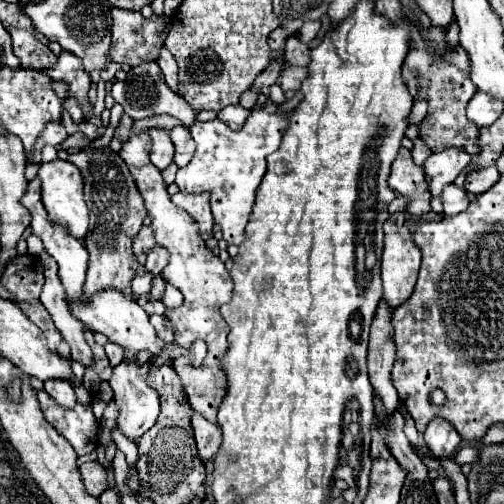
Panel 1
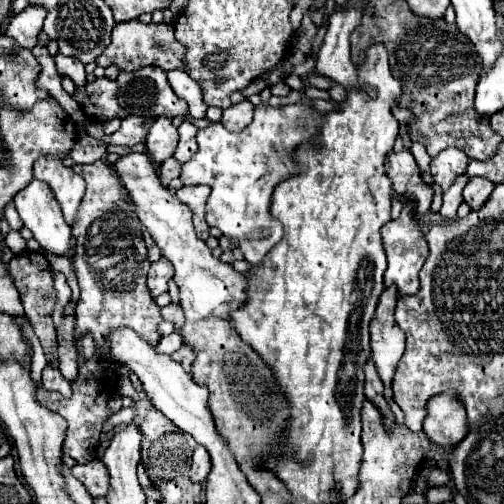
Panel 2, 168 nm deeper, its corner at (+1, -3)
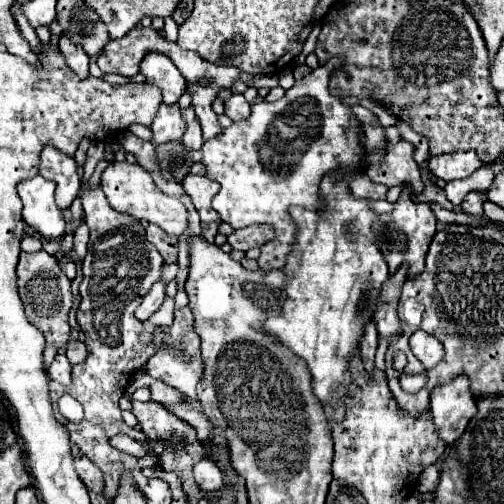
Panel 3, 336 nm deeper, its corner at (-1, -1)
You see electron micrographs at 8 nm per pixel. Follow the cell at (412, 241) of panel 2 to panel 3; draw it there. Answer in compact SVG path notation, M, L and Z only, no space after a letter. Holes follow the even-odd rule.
M408 188L402 190L402 194L400 194L400 198L396 200L394 210L392 210L390 216L392 216L394 228L406 238L406 242L404 242L404 240L402 240L402 242L400 242L400 240L396 240L396 242L392 242L392 240L380 242L380 252L382 252L382 256L384 256L386 264L388 264L388 270L390 270L390 274L394 274L396 268L398 268L402 262L408 262L408 264L410 264L410 276L418 276L418 274L424 270L424 258L426 258L428 246L430 246L430 242L432 242L432 236L436 234L436 216L434 216L434 212L430 210L428 204L424 204L424 202L414 202Z

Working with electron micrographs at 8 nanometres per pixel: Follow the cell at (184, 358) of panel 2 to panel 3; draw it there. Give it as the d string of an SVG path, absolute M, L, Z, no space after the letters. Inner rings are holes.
M188 306L174 310L174 322L170 326L164 326L164 344L156 350L154 356L146 362L146 372L152 378L158 378L178 392L182 392L188 398L198 400L196 396L196 384L202 378L202 358L200 358L200 338L194 332L194 316Z

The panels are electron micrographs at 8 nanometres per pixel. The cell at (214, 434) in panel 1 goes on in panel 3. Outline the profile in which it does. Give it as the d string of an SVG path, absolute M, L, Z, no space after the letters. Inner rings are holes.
M204 458L194 466L194 478L202 490L220 490L226 484L224 474L210 458Z

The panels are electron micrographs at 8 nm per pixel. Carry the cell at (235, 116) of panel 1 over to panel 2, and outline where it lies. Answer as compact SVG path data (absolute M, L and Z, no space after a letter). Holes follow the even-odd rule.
M244 100L240 104L232 104L230 108L226 108L220 122L226 130L240 132L252 122L252 114L254 114L254 106L248 100Z

